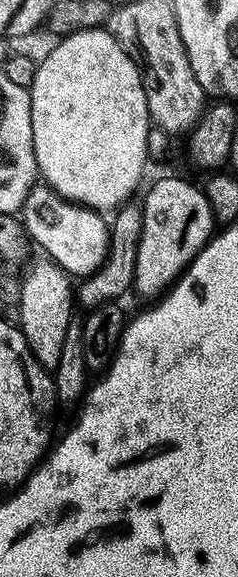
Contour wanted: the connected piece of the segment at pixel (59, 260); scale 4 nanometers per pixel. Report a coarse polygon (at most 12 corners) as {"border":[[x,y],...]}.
{"border":[[43,182],[26,194],[28,239],[72,278],[103,266],[109,221]]}

